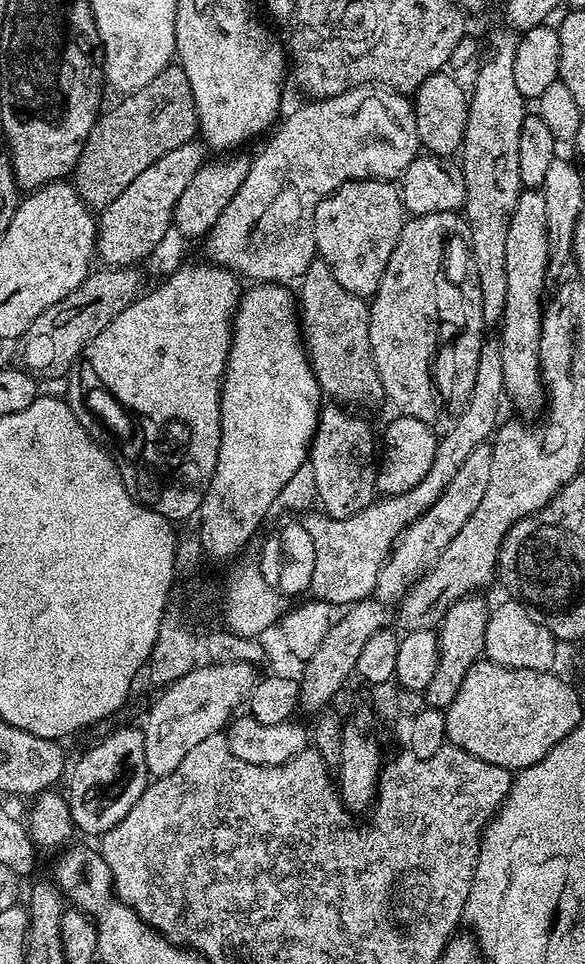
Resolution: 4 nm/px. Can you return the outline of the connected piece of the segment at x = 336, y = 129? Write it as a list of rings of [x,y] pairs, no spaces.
[[[360,84],[337,96],[304,103],[308,104],[294,109],[279,121],[278,127],[267,137],[264,149],[251,157],[246,182],[238,186],[238,194],[234,194],[230,206],[218,214],[218,222],[214,222],[203,241],[208,255],[205,257],[211,263],[229,268],[241,277],[249,276],[252,282],[287,285],[288,280],[299,281],[318,256],[314,238],[316,207],[347,180],[395,181],[421,151],[412,100],[403,92]]]

